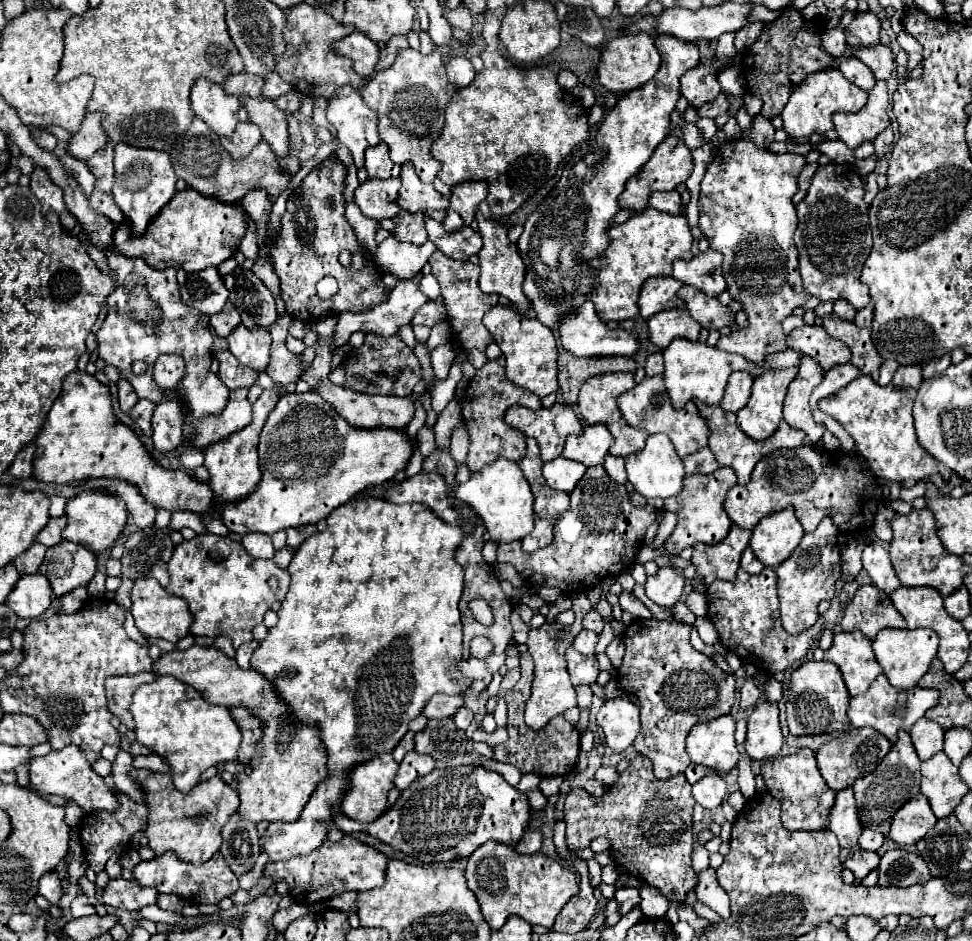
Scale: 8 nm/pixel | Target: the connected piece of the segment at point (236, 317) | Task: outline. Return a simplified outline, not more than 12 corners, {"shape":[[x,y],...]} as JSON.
{"shape":[[230,302],[210,318],[216,336],[226,338],[240,314]]}

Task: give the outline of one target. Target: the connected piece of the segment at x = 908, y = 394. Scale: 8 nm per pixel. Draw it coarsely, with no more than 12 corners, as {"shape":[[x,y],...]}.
{"shape":[[856,378],[820,400],[878,478],[938,474],[914,388]]}

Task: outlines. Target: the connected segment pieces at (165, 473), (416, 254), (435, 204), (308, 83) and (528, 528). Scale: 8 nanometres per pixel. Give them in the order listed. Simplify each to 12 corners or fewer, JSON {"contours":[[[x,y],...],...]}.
{"contours":[[[64,378],[32,476],[134,482],[166,510],[210,508],[208,484],[164,470],[112,412],[108,386]],[[388,236],[374,258],[382,272],[412,278],[436,246]],[[402,164],[396,204],[408,212],[446,210],[448,198]],[[290,8],[276,72],[306,96],[366,80],[334,42],[354,26]],[[498,458],[456,488],[494,544],[532,532],[532,492]]]}

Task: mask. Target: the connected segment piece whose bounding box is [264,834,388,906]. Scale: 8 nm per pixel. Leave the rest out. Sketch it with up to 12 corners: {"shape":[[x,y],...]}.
{"shape":[[344,834],[266,862],[294,902],[382,886],[386,854]]}

